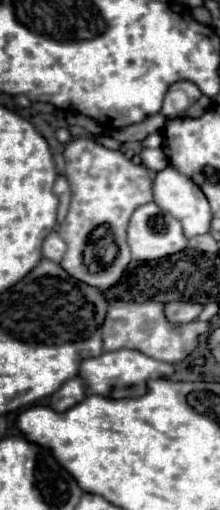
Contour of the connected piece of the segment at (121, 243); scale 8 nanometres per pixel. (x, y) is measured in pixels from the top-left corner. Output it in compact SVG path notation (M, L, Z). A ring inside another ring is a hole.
M94 139L70 141L64 149L64 159L66 177L72 189L72 201L66 219L58 229L58 233L68 245L60 267L74 275L74 279L106 291L122 279L130 263L126 227L134 209L152 201L152 173L144 165L134 165L130 159L124 157L122 151L110 151L104 145L96 143ZM100 225L104 225L116 235L116 257L112 257L106 263L100 251L92 251L94 247L88 247L90 233Z

